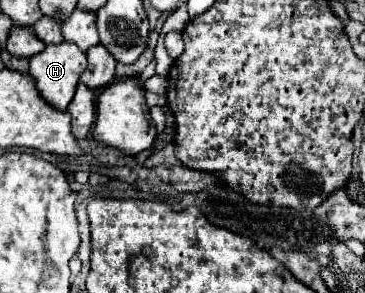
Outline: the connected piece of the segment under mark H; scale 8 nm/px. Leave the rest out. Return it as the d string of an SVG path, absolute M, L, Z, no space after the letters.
M61 42L57 46L45 46L43 52L35 54L31 58L31 66L29 66L29 74L35 82L35 88L39 92L39 96L51 104L51 108L57 110L65 110L67 104L73 100L75 94L75 86L79 82L79 76L83 74L83 70L87 68L87 58L85 52L81 52L75 44L71 42Z

